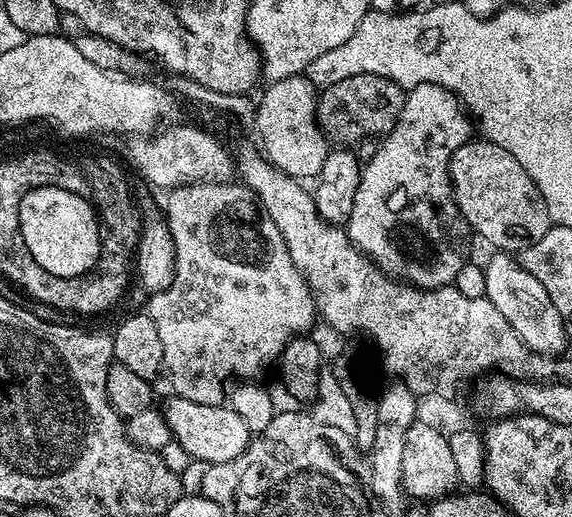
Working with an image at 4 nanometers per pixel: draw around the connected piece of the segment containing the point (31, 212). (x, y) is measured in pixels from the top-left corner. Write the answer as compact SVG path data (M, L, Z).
M39 186L25 193L19 207L19 227L22 231L24 242L36 259L37 263L46 271L57 277L85 278L89 269L93 270L98 263L98 254L102 252L102 237L98 214L93 204L85 196L73 194L56 186Z

